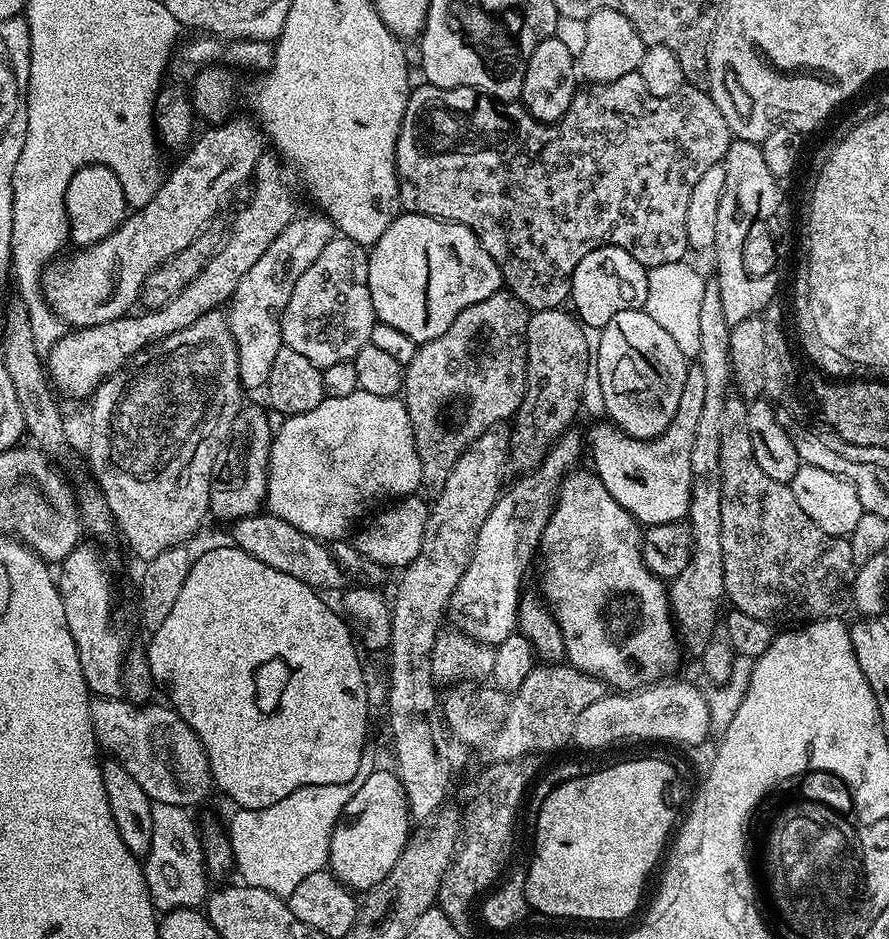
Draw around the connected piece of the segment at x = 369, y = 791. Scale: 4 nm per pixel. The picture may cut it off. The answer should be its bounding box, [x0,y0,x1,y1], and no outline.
[327,766,410,894]

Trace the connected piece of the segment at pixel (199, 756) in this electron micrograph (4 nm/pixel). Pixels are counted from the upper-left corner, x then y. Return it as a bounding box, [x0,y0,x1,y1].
[90,696,214,806]

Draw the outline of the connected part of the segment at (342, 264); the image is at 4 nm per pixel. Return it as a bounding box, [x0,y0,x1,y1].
[280,235,377,370]

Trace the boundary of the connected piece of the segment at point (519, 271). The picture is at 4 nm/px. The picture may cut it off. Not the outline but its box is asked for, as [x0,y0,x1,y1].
[396,71,734,312]

